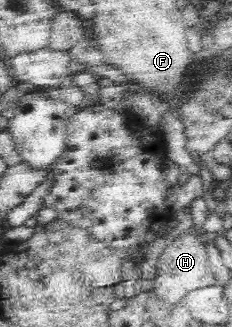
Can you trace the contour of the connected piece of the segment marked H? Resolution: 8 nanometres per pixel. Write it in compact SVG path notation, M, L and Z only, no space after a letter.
M184 232L167 244L157 259L159 271L153 279L153 289L150 293L157 298L176 305L181 304L184 297L192 291L216 285L216 275L210 269L210 261L208 260L210 255L206 251L207 243L205 242L198 235Z

